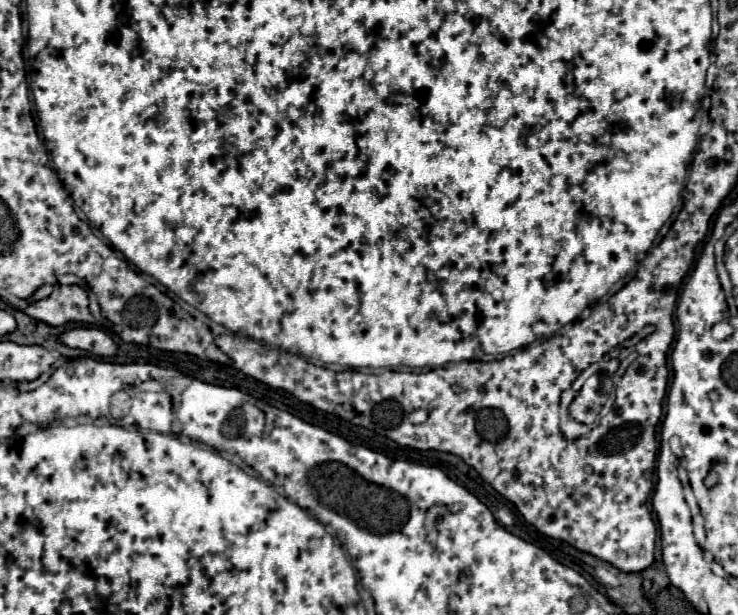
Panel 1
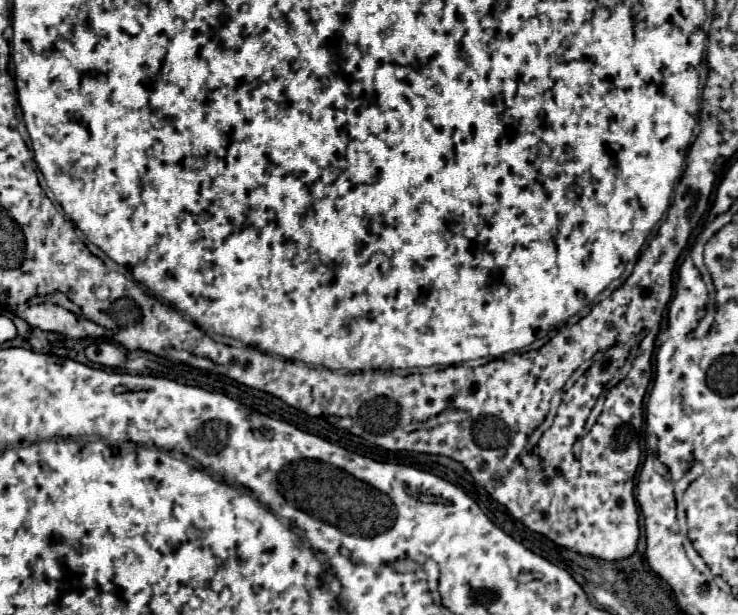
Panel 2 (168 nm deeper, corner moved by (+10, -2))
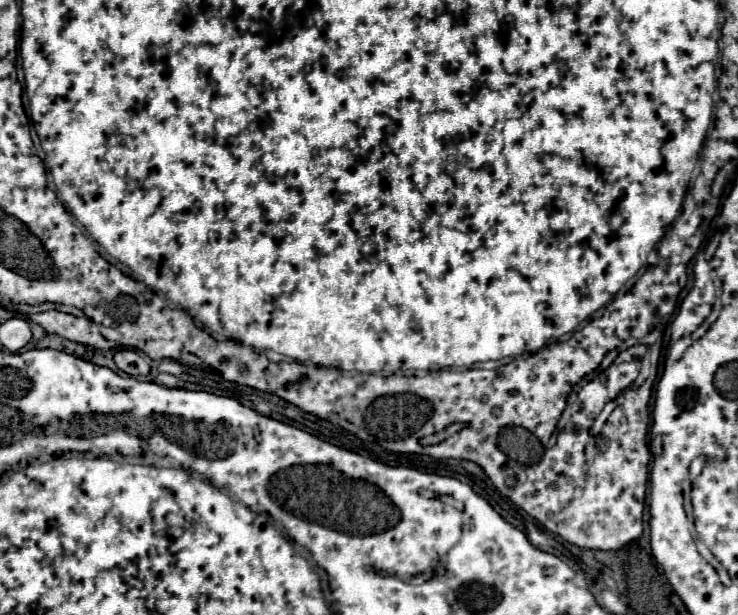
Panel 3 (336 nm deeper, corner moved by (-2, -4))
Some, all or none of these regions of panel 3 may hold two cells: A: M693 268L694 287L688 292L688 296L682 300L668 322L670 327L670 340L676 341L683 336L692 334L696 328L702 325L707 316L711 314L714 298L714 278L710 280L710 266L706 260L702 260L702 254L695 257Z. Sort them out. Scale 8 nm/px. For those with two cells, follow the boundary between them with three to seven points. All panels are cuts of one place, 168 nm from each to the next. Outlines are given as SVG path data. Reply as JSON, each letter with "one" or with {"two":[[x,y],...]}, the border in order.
{"A":"one"}

